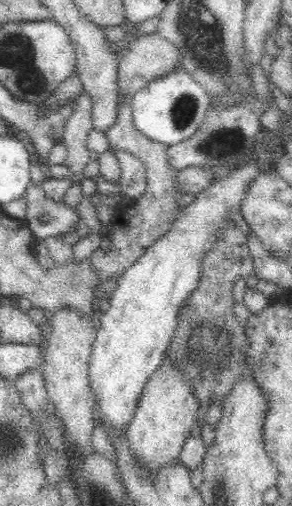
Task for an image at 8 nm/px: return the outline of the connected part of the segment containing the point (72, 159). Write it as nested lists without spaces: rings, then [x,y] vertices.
[[[82,91],[78,95],[77,107],[72,113],[72,117],[68,117],[68,123],[64,127],[63,139],[66,147],[66,161],[64,166],[68,166],[70,170],[70,185],[78,183],[80,179],[85,178],[84,173],[88,163],[91,163],[90,151],[86,147],[86,141],[92,125],[92,100],[86,92]]]

